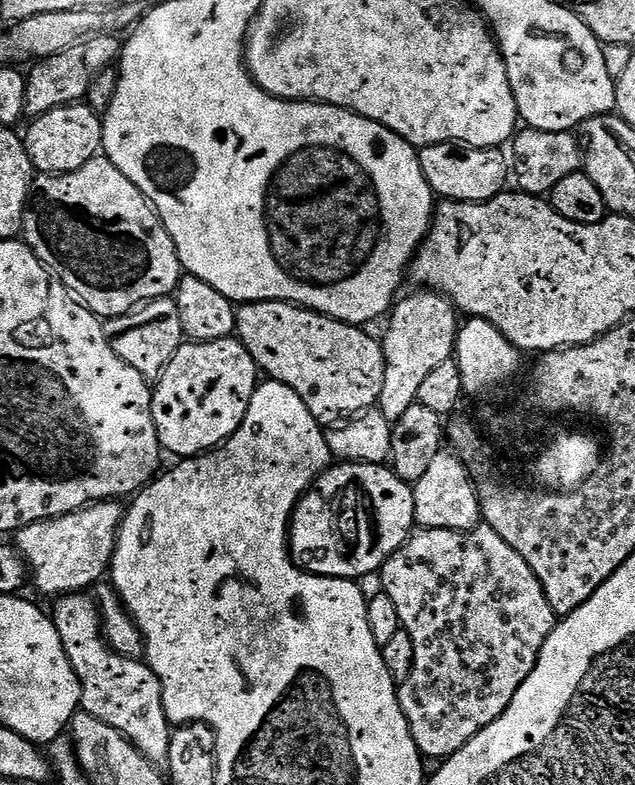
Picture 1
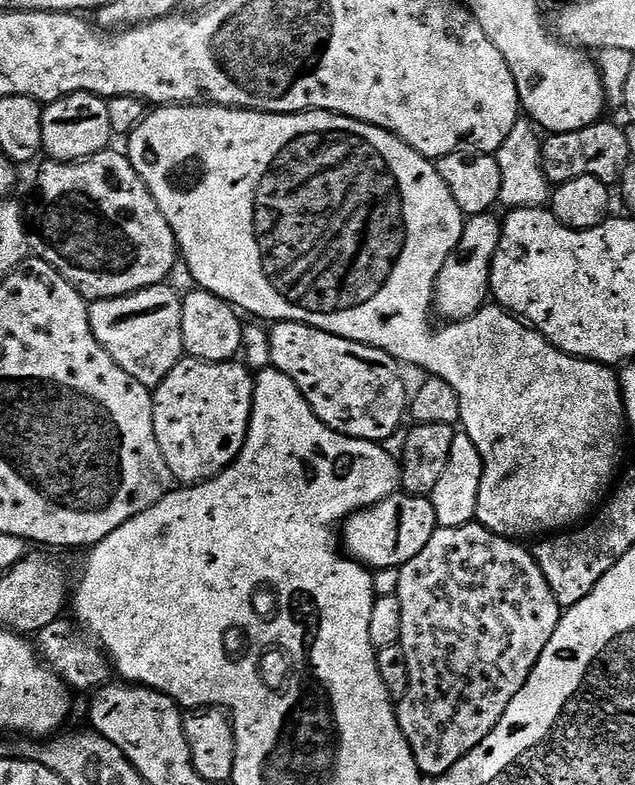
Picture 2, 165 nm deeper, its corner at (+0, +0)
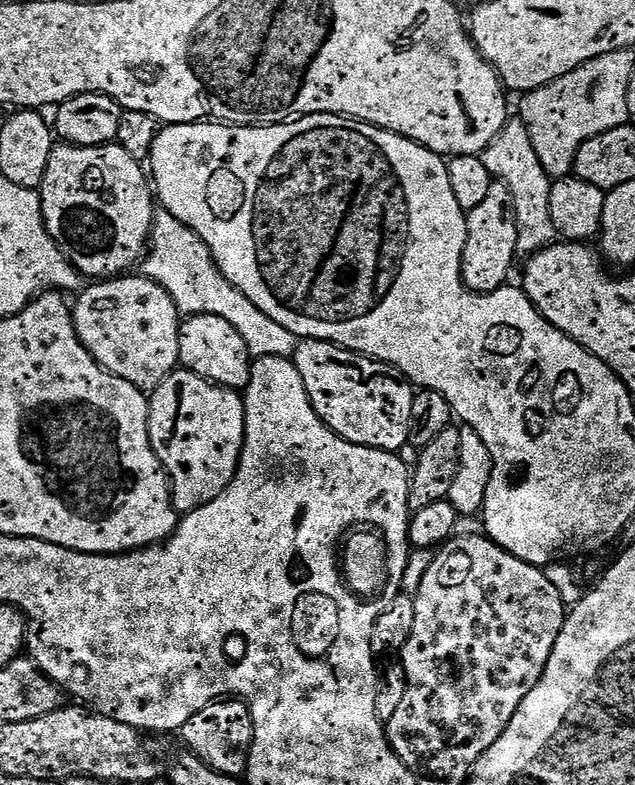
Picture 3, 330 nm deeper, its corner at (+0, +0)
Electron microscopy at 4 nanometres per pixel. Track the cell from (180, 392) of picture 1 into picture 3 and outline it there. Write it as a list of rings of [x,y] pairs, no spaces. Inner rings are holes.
[[[187,370],[171,372],[148,401],[148,433],[154,454],[158,454],[160,465],[168,473],[172,485],[172,506],[177,513],[187,514],[214,502],[218,494],[230,486],[240,465],[244,449],[244,398],[237,389],[221,388],[206,378]]]

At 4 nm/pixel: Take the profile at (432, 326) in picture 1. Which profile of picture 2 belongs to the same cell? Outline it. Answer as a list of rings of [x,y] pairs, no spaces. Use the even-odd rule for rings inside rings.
[[[483,212],[465,219],[458,246],[454,246],[452,253],[442,262],[442,268],[438,270],[438,276],[434,282],[432,302],[435,315],[439,319],[441,316],[441,321],[468,320],[475,312],[485,307],[490,296],[488,282],[492,259],[496,256],[500,241],[501,227],[501,217],[499,215],[496,217],[496,214],[492,212]]]

